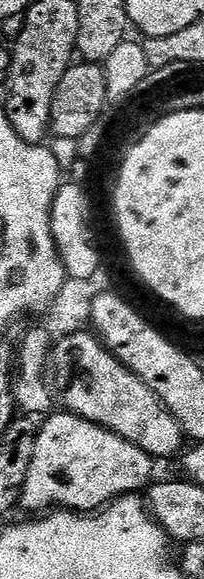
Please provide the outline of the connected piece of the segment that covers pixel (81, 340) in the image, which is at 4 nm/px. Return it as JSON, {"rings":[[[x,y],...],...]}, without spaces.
{"rings":[[[83,330],[72,336],[57,338],[50,352],[50,375],[54,380],[54,391],[59,402],[60,399],[64,402],[63,410],[65,412],[82,417],[102,429],[110,429],[110,433],[118,433],[118,437],[138,445],[138,449],[142,449],[156,461],[172,459],[176,454],[177,458],[185,450],[184,431],[166,409],[166,405],[162,405],[162,401],[154,393],[154,389],[150,389],[150,385],[146,385],[146,381],[142,381],[134,372],[126,369],[126,365],[119,363],[95,334]]]}

